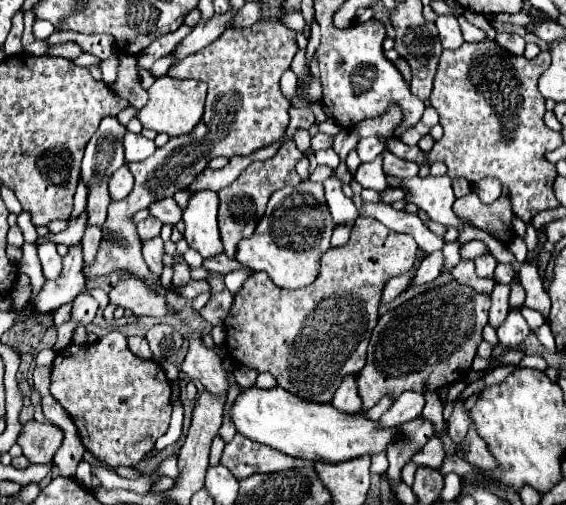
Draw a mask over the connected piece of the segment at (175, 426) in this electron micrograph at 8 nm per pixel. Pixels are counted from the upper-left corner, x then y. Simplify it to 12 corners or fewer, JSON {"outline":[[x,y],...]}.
{"outline":[[176,403],[170,429],[156,449],[174,445],[182,435],[182,403]]}

